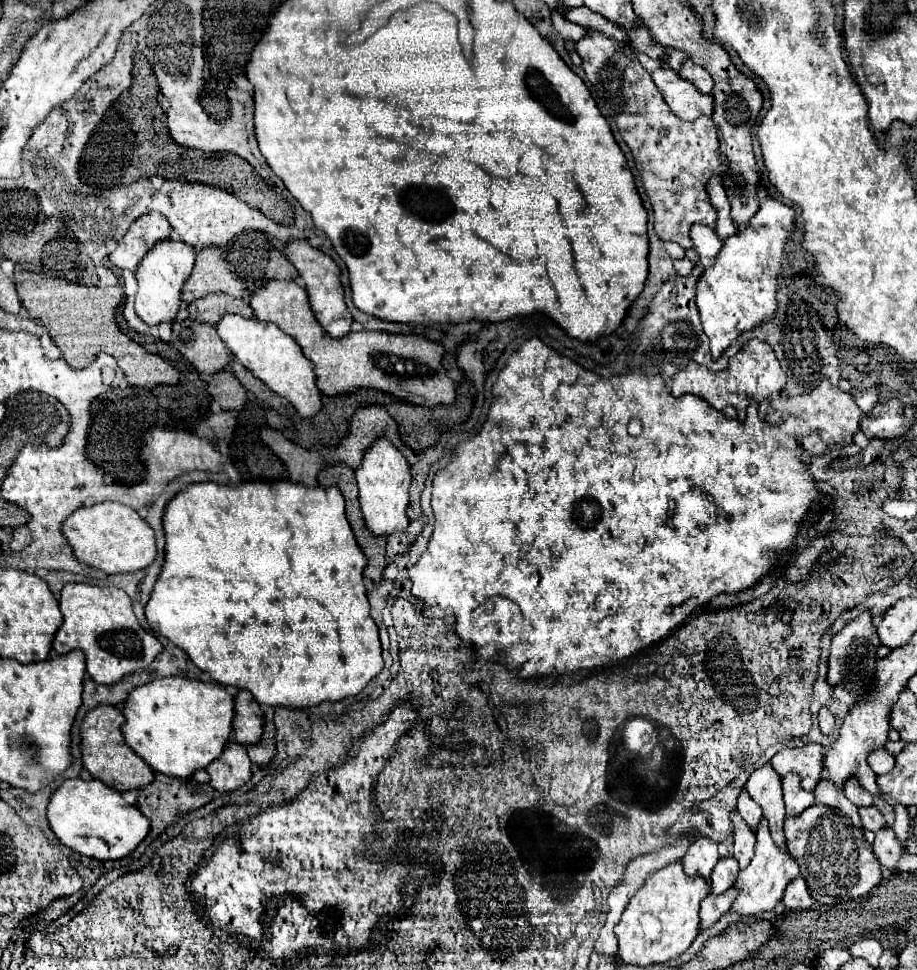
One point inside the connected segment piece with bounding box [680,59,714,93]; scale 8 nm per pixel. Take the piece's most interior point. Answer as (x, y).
(691, 72)

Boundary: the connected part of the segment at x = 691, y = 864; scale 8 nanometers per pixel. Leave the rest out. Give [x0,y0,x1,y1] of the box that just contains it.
[680,841,718,883]

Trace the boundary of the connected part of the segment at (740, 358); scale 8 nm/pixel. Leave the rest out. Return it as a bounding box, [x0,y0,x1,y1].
[672,339,786,421]

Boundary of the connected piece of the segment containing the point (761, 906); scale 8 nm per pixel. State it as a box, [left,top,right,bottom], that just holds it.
[732,823,800,919]

